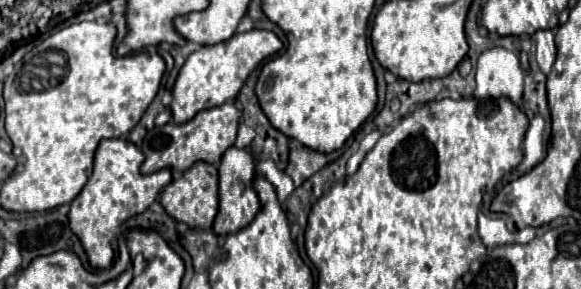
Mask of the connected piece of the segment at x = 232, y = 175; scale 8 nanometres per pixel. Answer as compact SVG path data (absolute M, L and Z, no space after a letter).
M234 146L228 148L228 152L222 156L222 162L218 166L218 174L220 174L220 210L216 214L212 230L214 234L226 236L248 226L260 208L258 194L252 188L252 178L256 174L252 152L248 148L234 148Z

